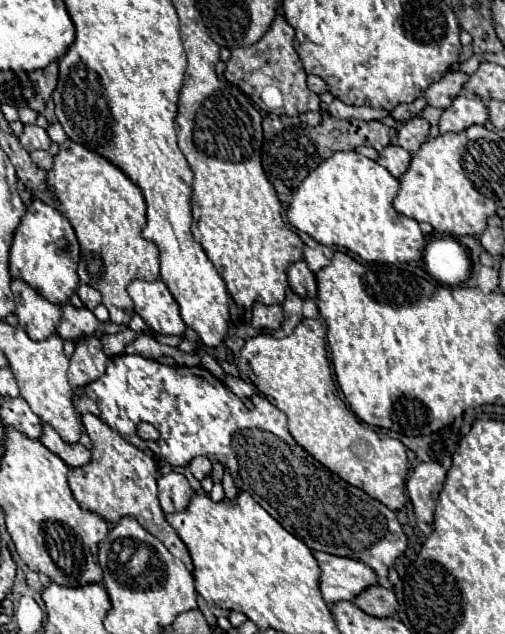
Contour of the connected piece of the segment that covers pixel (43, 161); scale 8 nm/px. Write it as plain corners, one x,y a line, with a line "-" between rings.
36,149
36,151
32,151
30,153
30,157
32,157
32,161
40,167
40,169
50,169
52,167
52,155
48,153
48,151
42,151
42,149

